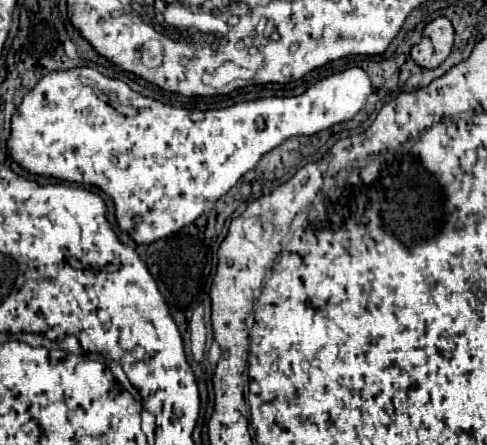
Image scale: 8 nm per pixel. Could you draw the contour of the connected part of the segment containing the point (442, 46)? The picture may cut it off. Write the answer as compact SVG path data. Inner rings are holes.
M437 17L423 29L421 41L417 45L413 45L411 59L423 69L437 69L447 59L451 49L453 49L453 25L445 17Z

